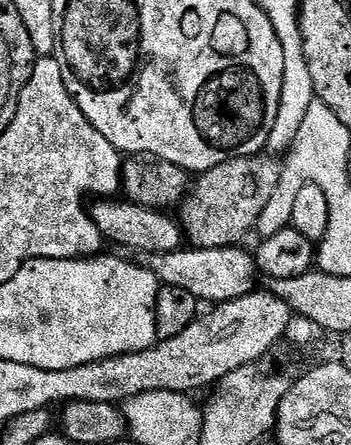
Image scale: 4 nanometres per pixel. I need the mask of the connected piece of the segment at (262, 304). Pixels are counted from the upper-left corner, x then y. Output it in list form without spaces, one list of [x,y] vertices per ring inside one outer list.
[[[255,290],[234,301],[219,303],[205,335],[188,347],[179,341],[165,341],[138,353],[105,358],[82,368],[52,370],[52,378],[72,378],[76,386],[72,386],[72,394],[56,394],[56,398],[48,398],[48,407],[70,402],[119,405],[150,392],[190,394],[194,390],[188,386],[188,382],[192,382],[192,378],[200,378],[200,374],[204,374],[204,382],[200,384],[206,390],[238,370],[255,367],[254,364],[262,361],[286,340],[296,346],[313,341],[314,327],[308,318],[294,314],[292,306],[273,293],[260,293]]]

